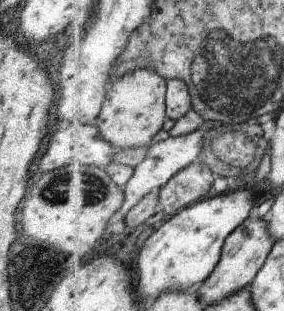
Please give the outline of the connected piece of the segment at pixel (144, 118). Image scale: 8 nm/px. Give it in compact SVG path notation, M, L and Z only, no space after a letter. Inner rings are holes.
M151 66L136 68L130 74L113 81L100 116L95 122L100 136L117 149L135 149L145 145L149 147L149 143L161 131L163 123L168 118L167 92L168 79L159 75L159 72Z

